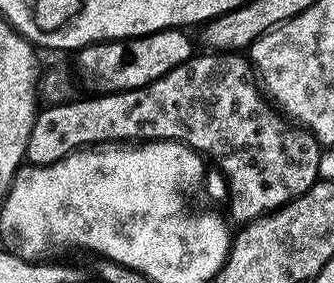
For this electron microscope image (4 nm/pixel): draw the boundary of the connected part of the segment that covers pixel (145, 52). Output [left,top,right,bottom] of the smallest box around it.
[77,28,196,90]

